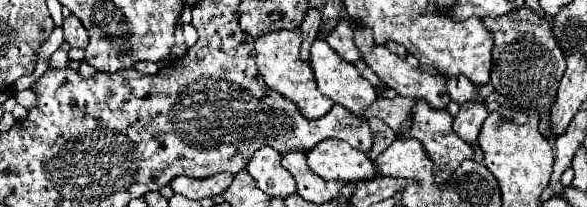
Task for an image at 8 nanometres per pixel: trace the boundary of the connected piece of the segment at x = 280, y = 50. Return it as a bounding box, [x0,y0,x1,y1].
[254,29,334,119]

